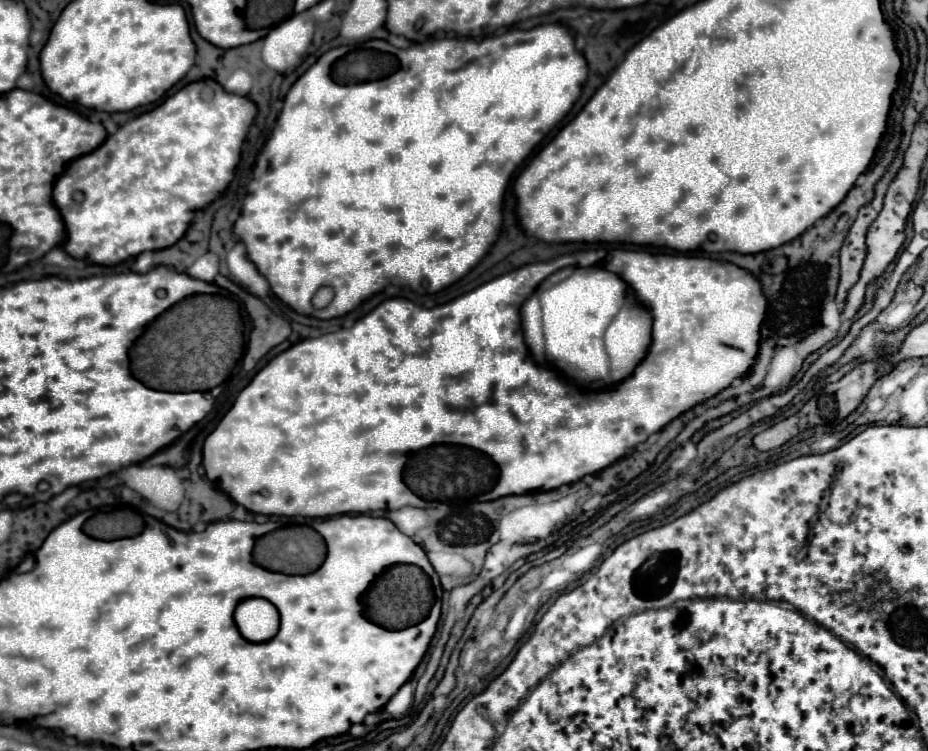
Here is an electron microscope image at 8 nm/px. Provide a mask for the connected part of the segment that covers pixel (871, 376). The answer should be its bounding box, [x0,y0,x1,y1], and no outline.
[831,362,879,418]

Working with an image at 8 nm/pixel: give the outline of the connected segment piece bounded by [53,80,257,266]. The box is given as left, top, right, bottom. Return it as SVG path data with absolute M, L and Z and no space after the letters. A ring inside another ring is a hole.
M199 80L199 82L193 82L193 84L187 84L183 90L175 92L173 96L169 96L161 106L157 106L155 110L151 112L145 112L141 116L137 116L135 120L127 122L123 128L119 128L115 134L107 136L107 140L93 152L81 156L79 160L75 160L65 172L63 176L59 176L59 180L55 182L53 186L53 204L57 206L61 218L63 218L63 224L65 224L65 240L63 240L63 250L77 258L77 260L83 260L87 258L91 264L101 264L101 266L115 266L119 262L125 262L127 258L133 258L133 256L139 256L141 252L147 252L147 250L163 250L163 248L169 248L173 246L177 240L183 238L193 214L197 210L201 210L203 206L207 206L211 200L215 200L225 188L227 184L231 182L233 178L233 172L235 172L235 166L239 162L239 156L241 156L241 144L245 140L245 134L253 122L257 114L257 108L251 100L243 98L243 96L235 96L235 94L227 94L215 80ZM75 192L83 192L83 200L77 202L73 198Z

